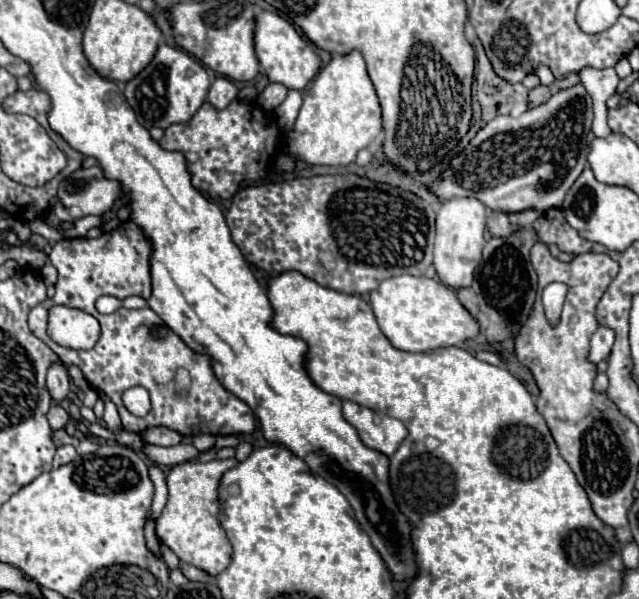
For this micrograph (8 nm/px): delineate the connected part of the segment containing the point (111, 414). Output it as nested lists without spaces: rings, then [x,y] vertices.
[[[100,393],[100,397],[104,399],[104,405],[106,405],[106,411],[104,411],[104,421],[106,421],[106,427],[112,431],[112,433],[118,433],[118,431],[122,431],[122,425],[120,425],[120,417],[118,417],[118,411],[116,411],[116,405],[106,397],[106,395],[102,395]]]

